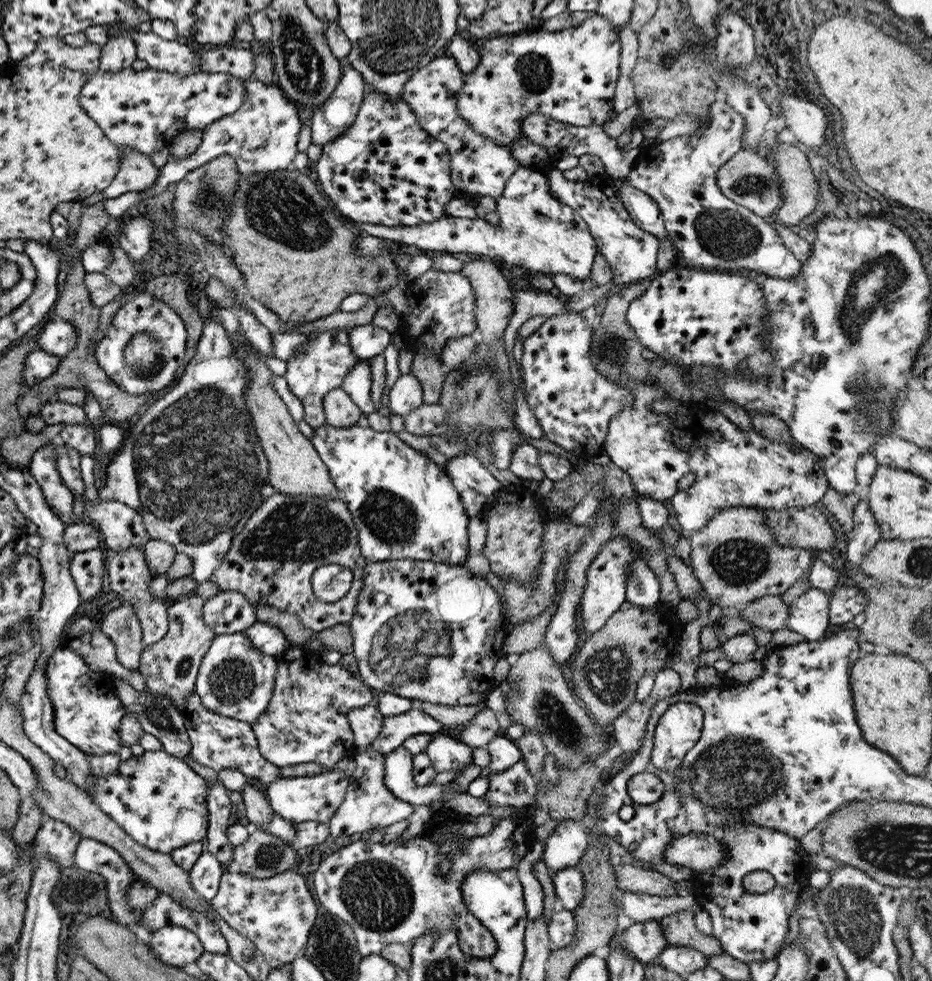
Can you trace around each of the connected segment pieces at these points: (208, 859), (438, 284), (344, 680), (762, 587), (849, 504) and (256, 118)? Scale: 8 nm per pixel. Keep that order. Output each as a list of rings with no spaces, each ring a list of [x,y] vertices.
[[[202,852],[187,871],[189,886],[203,898],[211,900],[218,889],[218,884],[223,873],[220,862],[208,852]]]
[[[429,269],[415,279],[406,282],[404,288],[404,298],[409,308],[407,320],[400,322],[396,333],[408,338],[407,350],[411,350],[414,354],[417,351],[423,352],[423,356],[435,356],[440,362],[441,350],[445,346],[447,340],[459,338],[466,334],[475,335],[475,294],[471,289],[471,283],[467,282],[465,275],[458,272],[443,272],[437,269]]]
[[[289,644],[283,648],[280,656],[276,657],[277,669],[271,699],[263,714],[255,719],[255,723],[250,724],[259,754],[277,768],[297,763],[317,762],[323,768],[334,770],[335,762],[339,762],[339,759],[354,757],[358,753],[347,720],[347,712],[375,703],[376,693],[365,686],[355,673],[343,669],[338,664],[325,664],[316,651],[307,650],[303,646]]]
[[[731,507],[723,512],[721,510],[715,512],[704,528],[688,536],[688,543],[691,545],[689,556],[692,574],[702,585],[702,590],[710,598],[712,604],[719,610],[734,604],[751,602],[765,595],[782,595],[789,586],[806,576],[813,559],[813,553],[808,550],[779,547],[764,526],[760,510],[751,507]]]
[[[828,487],[818,506],[827,510],[835,518],[841,527],[841,532],[849,535],[852,530],[853,508],[858,500],[859,497],[852,493],[843,495]]]
[[[252,75],[243,80],[242,84],[245,94],[241,107],[233,114],[202,128],[201,144],[194,154],[187,156],[187,159],[173,159],[173,156],[169,155],[165,165],[157,170],[159,174],[153,188],[143,192],[125,192],[115,198],[107,198],[103,203],[105,212],[111,217],[121,217],[123,212],[128,212],[131,205],[139,203],[141,199],[158,195],[170,182],[178,182],[187,172],[221,155],[231,156],[238,172],[243,175],[269,174],[271,171],[287,169],[297,152],[296,142],[302,125],[297,117],[297,105],[285,98],[276,84],[264,84]]]

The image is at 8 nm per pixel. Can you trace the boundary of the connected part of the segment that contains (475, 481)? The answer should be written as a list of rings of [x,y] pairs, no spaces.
[[[473,454],[451,458],[445,464],[445,472],[449,478],[461,480],[467,488],[475,490],[483,497],[489,497],[501,488],[495,477],[483,467],[481,461]]]

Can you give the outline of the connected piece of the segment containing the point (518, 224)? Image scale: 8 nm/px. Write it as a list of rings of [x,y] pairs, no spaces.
[[[521,167],[514,170],[505,181],[501,195],[495,199],[495,208],[496,214],[499,215],[497,224],[479,218],[444,216],[419,226],[386,227],[355,223],[346,217],[340,215],[338,217],[358,234],[416,246],[422,253],[457,252],[457,254],[489,256],[517,269],[528,270],[532,275],[567,274],[577,278],[583,286],[591,284],[589,272],[598,252],[597,246],[583,219],[577,216],[569,205],[558,201],[549,193],[547,174]]]

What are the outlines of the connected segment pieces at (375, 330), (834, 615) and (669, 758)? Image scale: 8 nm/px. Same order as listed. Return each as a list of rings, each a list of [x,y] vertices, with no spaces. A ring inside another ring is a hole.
[[[371,324],[357,325],[345,330],[347,343],[351,346],[352,353],[361,359],[370,359],[381,354],[392,337],[392,334],[385,329]]]
[[[857,586],[835,587],[829,595],[829,628],[837,630],[865,610],[865,593]]]
[[[676,702],[668,706],[655,725],[651,764],[655,768],[677,772],[685,753],[701,735],[703,712],[697,704]]]

